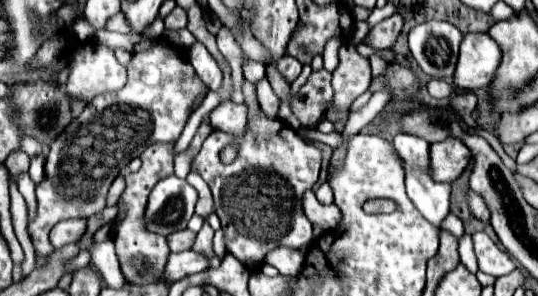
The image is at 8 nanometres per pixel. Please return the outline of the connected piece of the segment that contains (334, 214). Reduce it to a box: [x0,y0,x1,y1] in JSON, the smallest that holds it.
[302,191,340,229]

